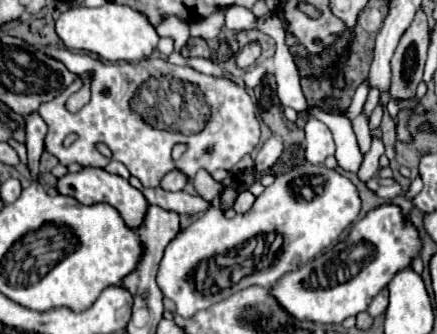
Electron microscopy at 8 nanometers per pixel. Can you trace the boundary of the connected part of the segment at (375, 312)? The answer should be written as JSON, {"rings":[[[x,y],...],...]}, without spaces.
{"rings":[[[383,288],[383,290],[381,290],[381,292],[371,300],[367,312],[369,312],[371,316],[379,316],[379,314],[385,312],[387,304],[389,304],[389,294],[387,294],[387,288]]]}

